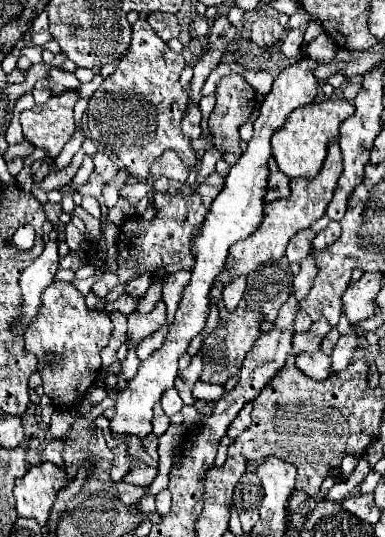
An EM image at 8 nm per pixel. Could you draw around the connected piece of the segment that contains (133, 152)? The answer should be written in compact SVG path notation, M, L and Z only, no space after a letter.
M138 19L132 25L132 43L126 55L120 59L118 69L104 79L102 87L94 91L90 103L88 103L88 131L90 137L104 149L108 149L112 155L118 157L118 163L126 167L126 171L138 181L146 181L150 163L156 161L166 149L174 149L180 159L186 163L186 167L194 167L196 155L190 147L190 139L182 135L180 119L184 115L188 95L180 85L180 73L184 69L184 57L180 53L170 51L170 47L154 33L154 29L148 25L146 19Z

